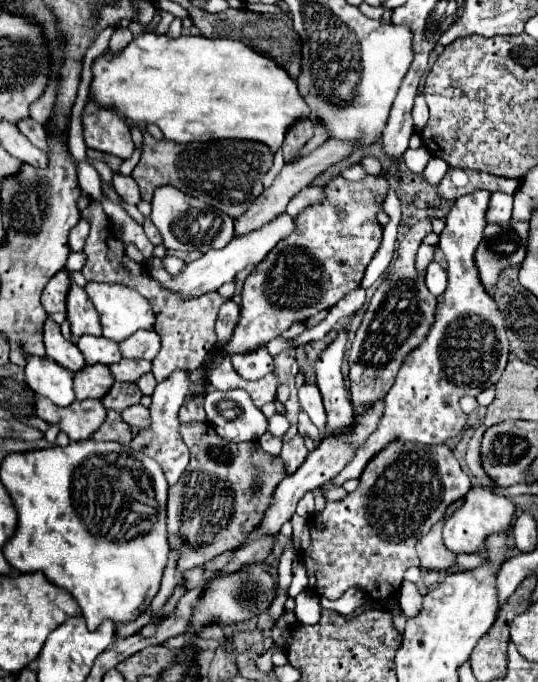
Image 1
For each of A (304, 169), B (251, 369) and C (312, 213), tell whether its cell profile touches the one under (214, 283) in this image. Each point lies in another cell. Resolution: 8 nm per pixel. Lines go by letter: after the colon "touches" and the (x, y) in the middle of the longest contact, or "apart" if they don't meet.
A: touches (260, 227)
B: apart
C: touches (279, 242)

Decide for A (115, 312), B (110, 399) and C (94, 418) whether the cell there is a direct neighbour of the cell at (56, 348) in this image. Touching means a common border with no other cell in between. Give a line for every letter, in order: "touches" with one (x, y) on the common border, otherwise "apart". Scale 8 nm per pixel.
A: apart
B: apart
C: apart

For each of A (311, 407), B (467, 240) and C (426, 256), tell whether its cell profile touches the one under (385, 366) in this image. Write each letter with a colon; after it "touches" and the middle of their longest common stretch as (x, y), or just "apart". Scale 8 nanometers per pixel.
A: apart
B: touches (412, 351)
C: touches (416, 260)

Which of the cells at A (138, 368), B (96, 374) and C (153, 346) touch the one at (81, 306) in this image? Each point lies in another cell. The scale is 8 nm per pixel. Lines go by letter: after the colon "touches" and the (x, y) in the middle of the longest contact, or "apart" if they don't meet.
A: apart
B: apart
C: apart

